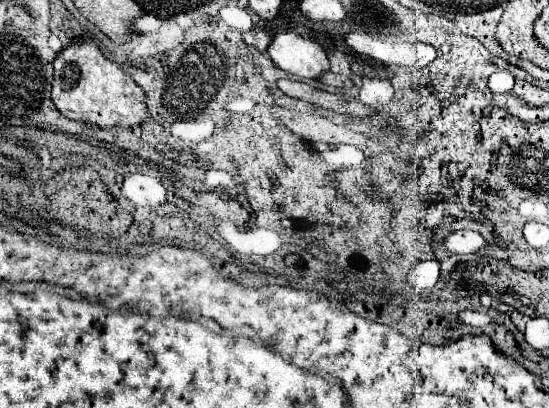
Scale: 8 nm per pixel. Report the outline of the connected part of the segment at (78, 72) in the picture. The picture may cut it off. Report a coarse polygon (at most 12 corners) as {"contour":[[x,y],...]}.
{"contour":[[95,43],[65,47],[51,99],[63,117],[131,129],[143,89]]}

